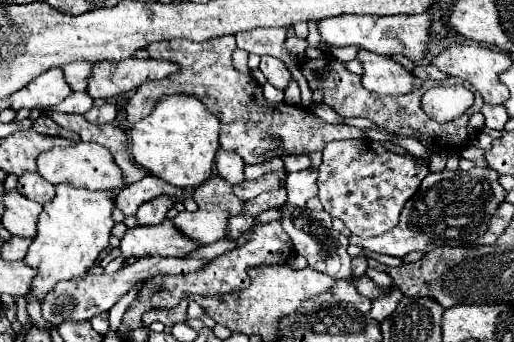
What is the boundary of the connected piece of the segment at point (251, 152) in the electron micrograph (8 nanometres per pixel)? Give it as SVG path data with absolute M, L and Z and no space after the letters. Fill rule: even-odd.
M234 35L214 37L208 41L188 41L188 39L172 39L158 41L146 47L152 59L174 61L180 71L158 81L146 81L140 85L134 95L128 99L126 115L130 123L146 117L154 103L172 93L194 93L218 119L220 119L220 149L238 153L244 163L258 165L274 157L286 155L302 155L312 151L322 151L326 143L338 139L364 139L366 133L362 129L350 125L332 125L322 121L318 115L308 111L306 107L294 105L294 111L284 109L284 105L272 105L262 95L262 85L250 73L240 73L232 65L232 53L236 49Z

